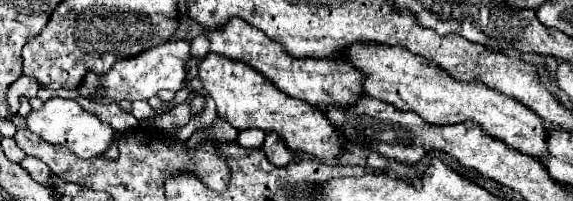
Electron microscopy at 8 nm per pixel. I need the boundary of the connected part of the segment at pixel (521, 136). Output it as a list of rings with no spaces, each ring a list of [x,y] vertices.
[[[360,43],[346,53],[346,61],[358,67],[368,77],[364,81],[366,95],[390,103],[398,111],[414,111],[424,121],[434,125],[476,121],[488,135],[502,139],[506,145],[536,159],[548,157],[546,137],[550,127],[546,127],[544,119],[528,107],[524,107],[520,101],[480,81],[456,81],[444,69],[436,67],[432,61],[420,55],[412,55],[404,47],[376,47]]]

